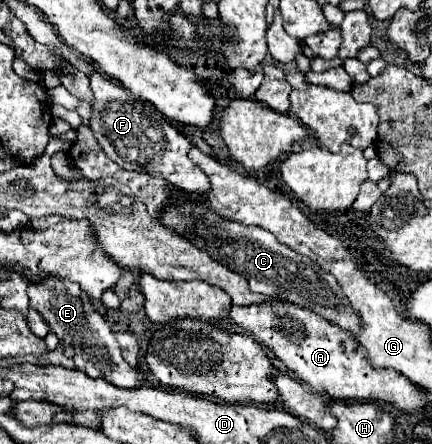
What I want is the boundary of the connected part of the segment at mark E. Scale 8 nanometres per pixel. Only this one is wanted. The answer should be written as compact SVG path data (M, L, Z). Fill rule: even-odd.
M52 278L42 284L28 286L28 296L30 296L30 308L40 312L40 316L50 326L50 332L54 332L62 342L62 348L66 350L68 346L74 346L72 360L76 364L76 370L88 374L90 378L102 378L118 388L138 386L136 370L130 368L122 358L114 332L110 330L108 322L94 310L90 296L86 296L86 292L82 292L78 284Z

